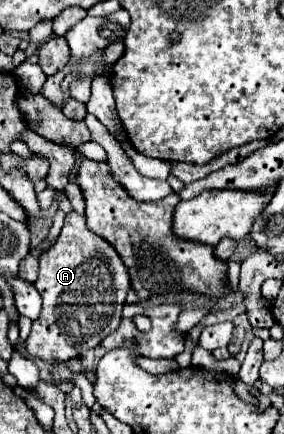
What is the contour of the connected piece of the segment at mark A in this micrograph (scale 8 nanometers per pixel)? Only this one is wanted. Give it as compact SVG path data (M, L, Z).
M70 211L54 247L40 255L40 273L34 285L44 303L40 319L32 323L26 339L26 351L34 359L52 363L82 357L88 349L98 347L108 333L116 331L130 291L130 277L116 249L86 227L84 215Z

